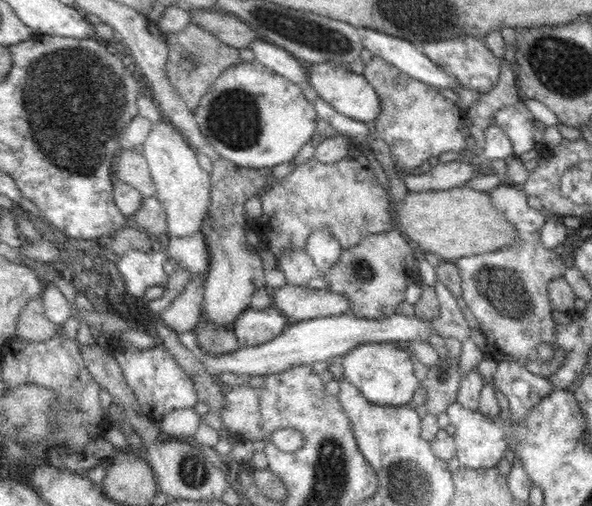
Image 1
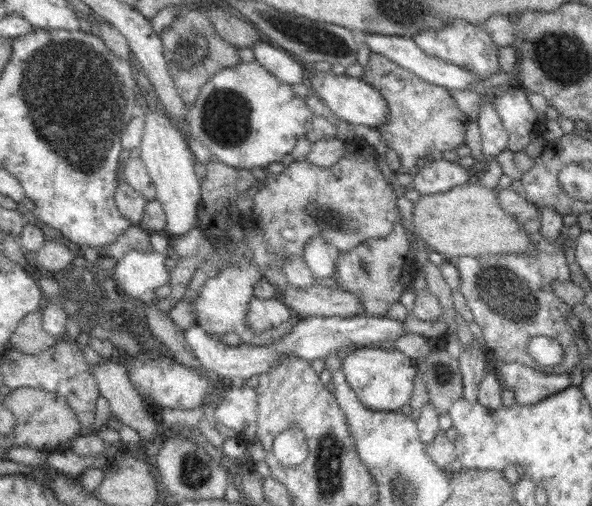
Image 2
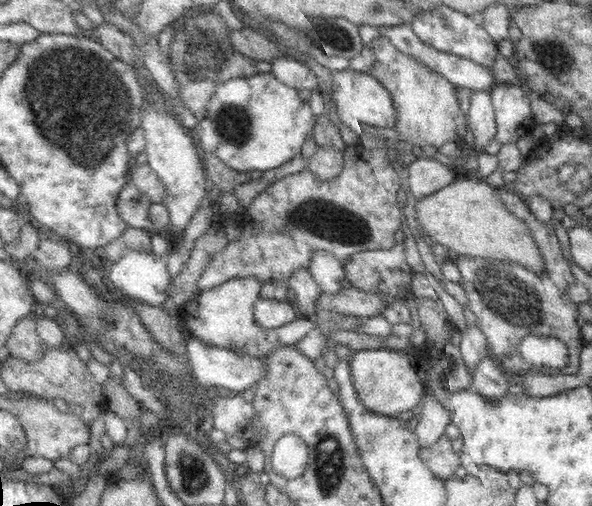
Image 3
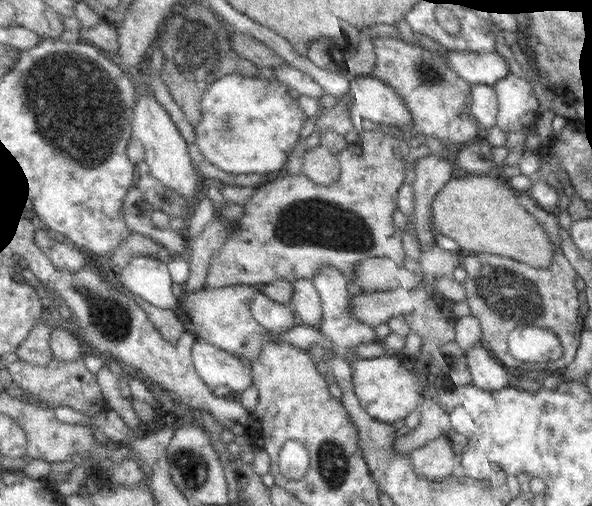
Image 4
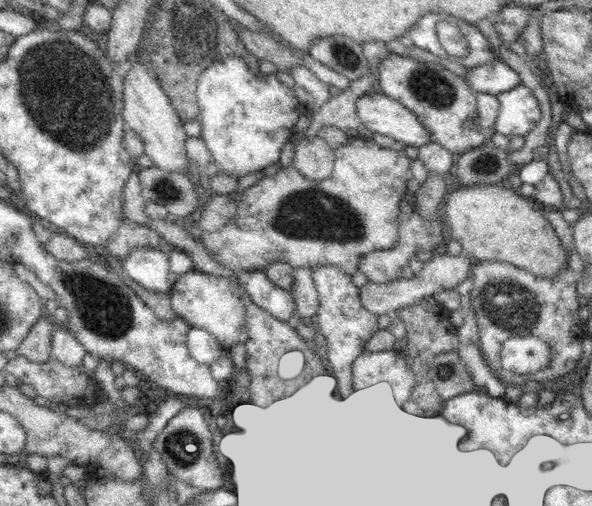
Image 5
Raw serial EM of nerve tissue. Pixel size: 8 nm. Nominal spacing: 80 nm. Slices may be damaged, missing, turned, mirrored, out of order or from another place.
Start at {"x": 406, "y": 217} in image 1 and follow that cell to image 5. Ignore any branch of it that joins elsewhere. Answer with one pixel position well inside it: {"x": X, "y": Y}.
{"x": 496, "y": 225}

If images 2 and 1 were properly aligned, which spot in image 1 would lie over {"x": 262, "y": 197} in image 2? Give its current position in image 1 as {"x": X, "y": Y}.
{"x": 267, "y": 197}

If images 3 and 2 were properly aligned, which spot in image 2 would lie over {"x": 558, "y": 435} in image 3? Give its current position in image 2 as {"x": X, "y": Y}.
{"x": 557, "y": 439}

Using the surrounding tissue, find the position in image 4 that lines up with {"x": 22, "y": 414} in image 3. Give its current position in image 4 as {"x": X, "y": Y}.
{"x": 23, "y": 416}

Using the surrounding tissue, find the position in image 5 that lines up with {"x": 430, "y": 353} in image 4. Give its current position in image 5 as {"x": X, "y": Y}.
{"x": 424, "y": 346}

